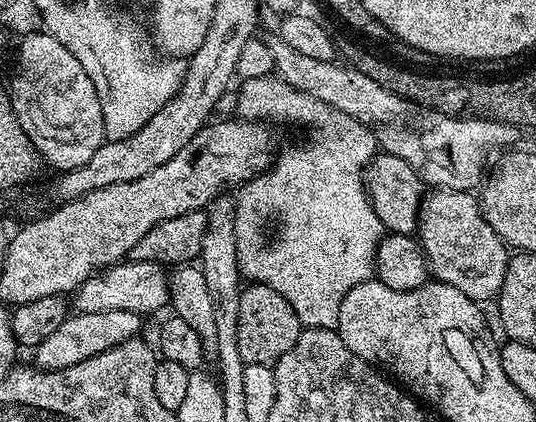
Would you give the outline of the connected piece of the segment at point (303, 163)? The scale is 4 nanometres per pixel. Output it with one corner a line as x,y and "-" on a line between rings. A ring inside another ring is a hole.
271,74
264,78
252,78
251,80
241,81
242,87
242,112
241,119
273,122
278,124
307,124
310,128
315,128
315,136
311,140
306,140
303,144
298,144
295,148
290,148
286,153
279,155
275,159
272,167
265,173
259,174
239,187
235,199
234,227
236,233
237,264
243,277
250,282
264,284
276,290
278,294
284,294
288,306
296,310
296,318
302,323
303,329
307,328
333,328
337,329
338,319
340,318
340,302
344,302
344,294
352,290
360,282
371,279
375,275
375,260
377,258
378,244
384,237
384,229
380,218
376,218
376,210
370,201
370,195
366,193
366,181
364,170
369,166
370,160
379,151
380,145
375,133
365,124
358,120
353,120
348,114
338,112
332,106
320,102
320,98
312,98
312,94
304,94
296,90
292,85
286,84
277,75
-
268,222
278,222
278,228
274,234
274,239
270,242
266,240
266,224

